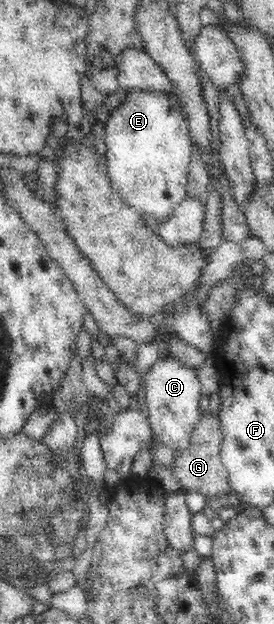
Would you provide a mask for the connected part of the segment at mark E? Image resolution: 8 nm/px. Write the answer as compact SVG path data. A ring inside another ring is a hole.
M128 91L121 106L114 109L104 125L105 145L107 146L107 169L109 179L119 189L121 196L137 212L155 216L159 224L167 220L173 209L186 199L187 176L190 163L192 139L187 120L181 106L173 98L151 92L135 93Z

